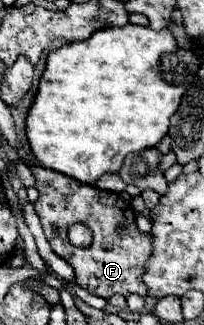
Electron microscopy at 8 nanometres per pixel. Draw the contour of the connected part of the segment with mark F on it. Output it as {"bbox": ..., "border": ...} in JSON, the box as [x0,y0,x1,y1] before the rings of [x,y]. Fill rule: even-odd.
{"bbox":[31,166,151,300],"border":[[[41,166],[31,168],[37,178],[35,188],[39,190],[39,198],[33,204],[37,216],[41,218],[43,232],[57,256],[67,260],[73,266],[75,282],[89,290],[95,296],[109,300],[119,294],[127,296],[131,292],[147,296],[147,286],[143,284],[143,264],[151,256],[151,236],[141,234],[135,226],[135,212],[129,202],[125,202],[119,194],[99,190],[89,184],[81,184],[65,174],[55,170],[47,170]],[[75,222],[89,224],[93,232],[93,244],[89,248],[75,248],[67,240],[67,228]]]}

